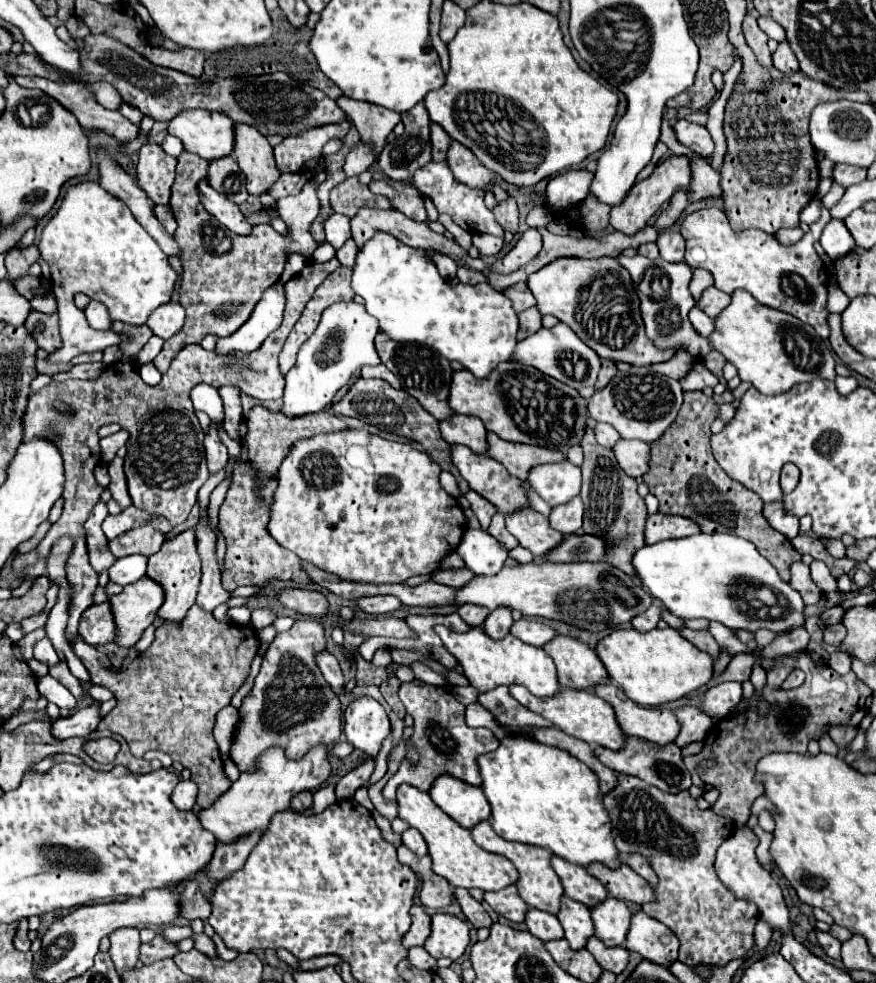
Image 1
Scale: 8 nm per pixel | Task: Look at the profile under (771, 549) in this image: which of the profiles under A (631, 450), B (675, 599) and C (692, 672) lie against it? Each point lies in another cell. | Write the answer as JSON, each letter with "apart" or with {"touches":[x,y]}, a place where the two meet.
{"A":{"touches":[649,460]},"B":{"touches":[755,548]},"C":"apart"}

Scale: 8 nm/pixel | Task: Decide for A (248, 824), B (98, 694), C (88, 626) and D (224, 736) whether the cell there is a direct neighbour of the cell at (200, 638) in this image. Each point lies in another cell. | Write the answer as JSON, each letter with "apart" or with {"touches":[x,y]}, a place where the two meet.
{"A":{"touches":[219,797]},"B":{"touches":[106,687]},"C":{"touches":[86,642]},"D":{"touches":[213,735]}}

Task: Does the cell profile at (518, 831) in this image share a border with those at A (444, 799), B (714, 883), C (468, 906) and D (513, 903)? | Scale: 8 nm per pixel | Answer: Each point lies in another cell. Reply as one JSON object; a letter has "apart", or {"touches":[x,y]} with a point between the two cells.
{"A":{"touches":[488,802]},"B":{"touches":[612,827]},"C":"apart","D":"apart"}

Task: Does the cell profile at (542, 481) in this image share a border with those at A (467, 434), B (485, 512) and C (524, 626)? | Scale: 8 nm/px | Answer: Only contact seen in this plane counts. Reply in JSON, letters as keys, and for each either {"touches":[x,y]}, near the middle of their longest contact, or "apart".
{"A":"apart","B":"apart","C":"apart"}

